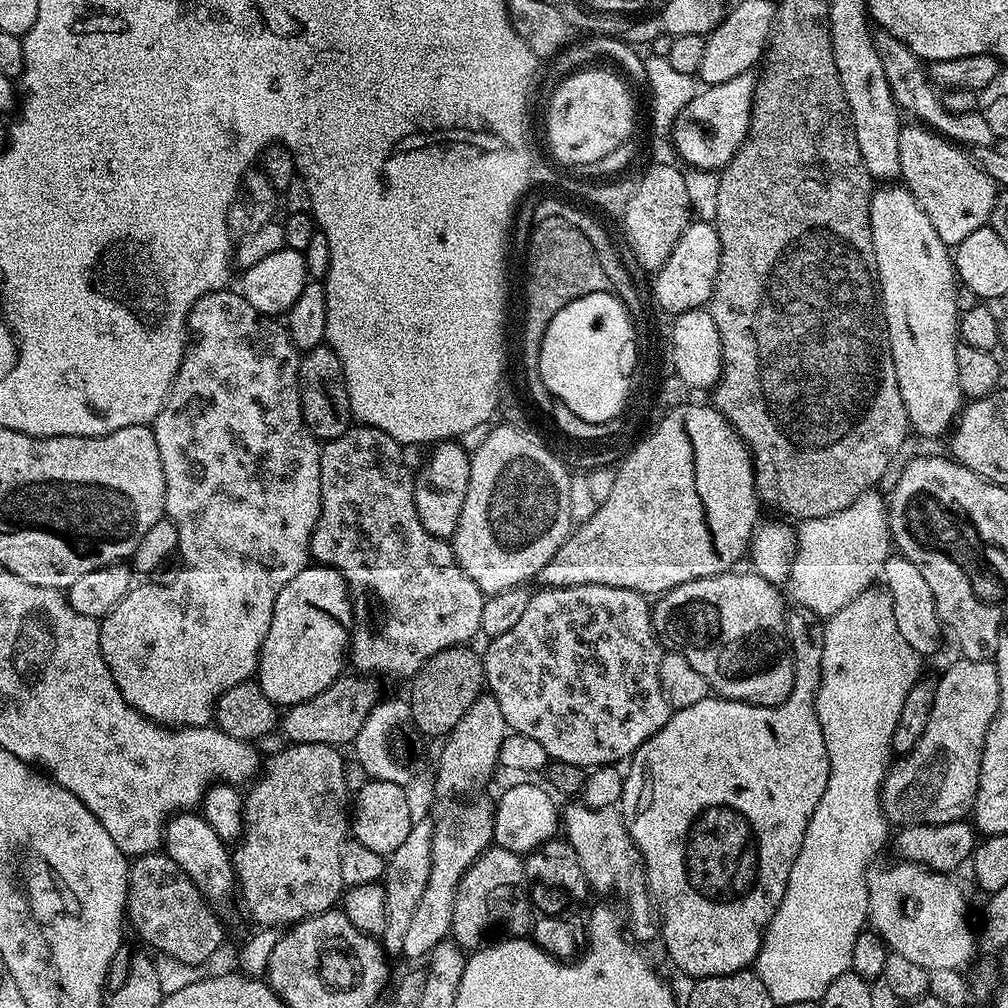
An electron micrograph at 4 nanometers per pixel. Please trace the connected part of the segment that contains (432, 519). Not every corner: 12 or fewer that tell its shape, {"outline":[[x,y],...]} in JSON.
{"outline":[[440,442],[414,476],[430,534],[455,536],[470,486],[470,452]]}

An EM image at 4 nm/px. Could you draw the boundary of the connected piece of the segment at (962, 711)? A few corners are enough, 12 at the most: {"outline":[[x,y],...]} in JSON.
{"outline":[[992,660],[936,680],[880,788],[889,825],[965,819],[1000,705]]}

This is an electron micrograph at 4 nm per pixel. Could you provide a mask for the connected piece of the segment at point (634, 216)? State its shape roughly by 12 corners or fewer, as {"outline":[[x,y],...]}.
{"outline":[[655,168],[622,232],[641,267],[670,258],[694,213],[686,178]]}

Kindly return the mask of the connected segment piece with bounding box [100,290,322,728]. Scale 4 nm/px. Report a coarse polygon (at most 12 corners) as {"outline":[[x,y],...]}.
{"outline":[[198,298],[150,425],[178,582],[102,658],[145,720],[202,728],[257,675],[309,563],[321,441],[301,349]]}

